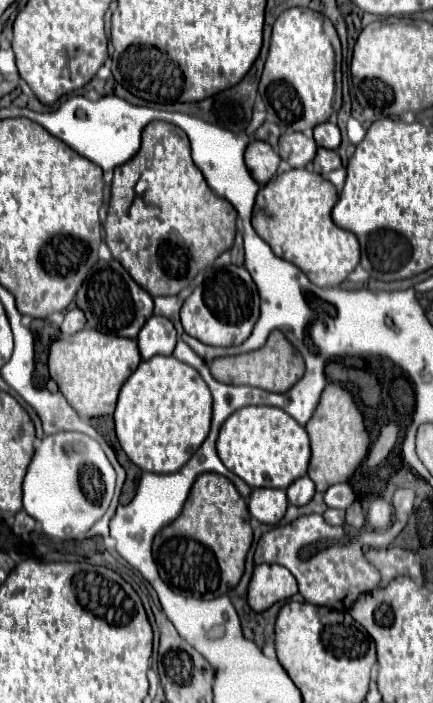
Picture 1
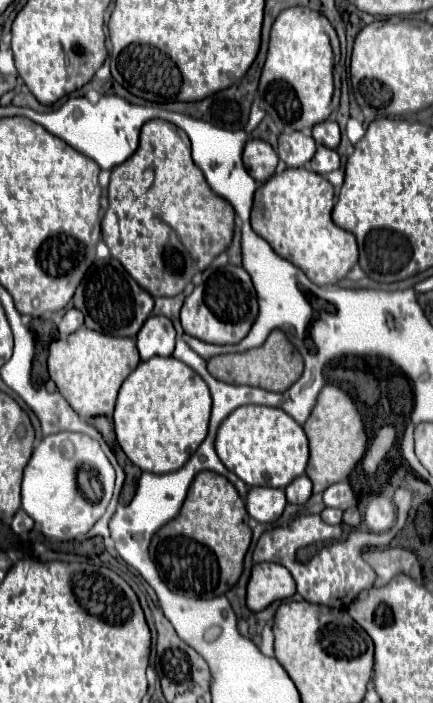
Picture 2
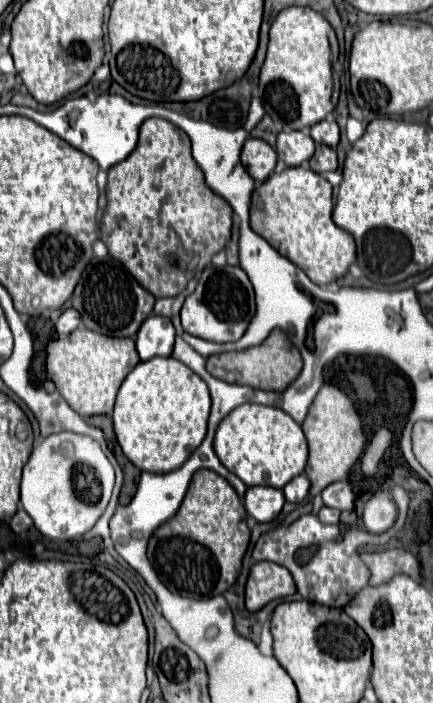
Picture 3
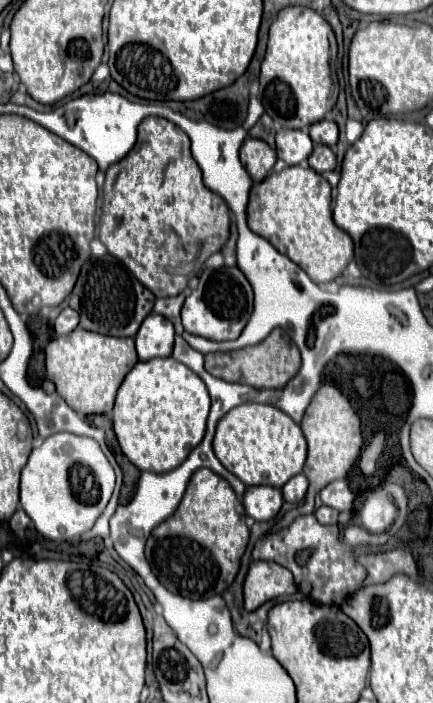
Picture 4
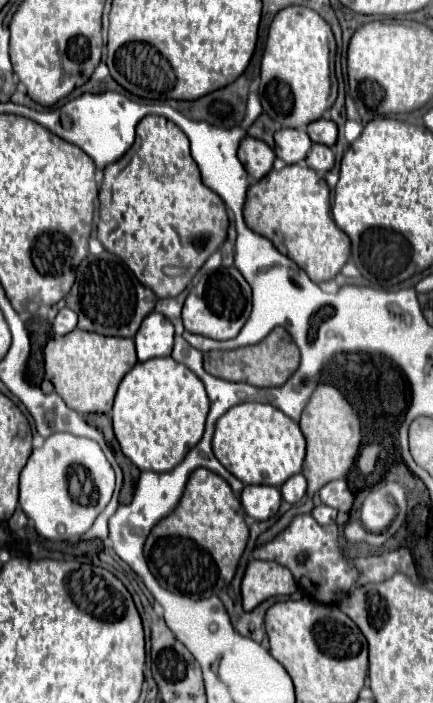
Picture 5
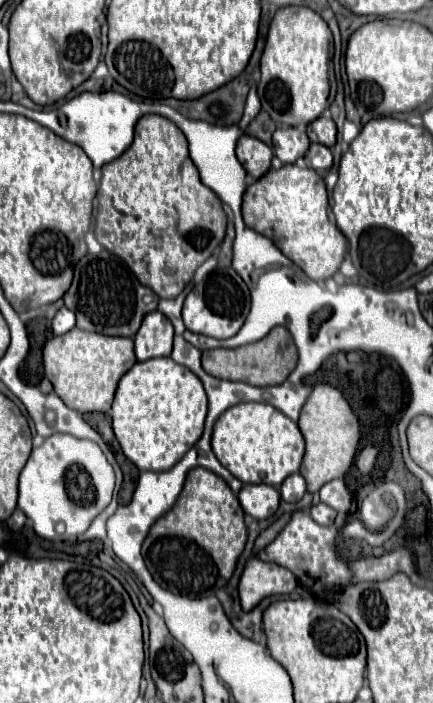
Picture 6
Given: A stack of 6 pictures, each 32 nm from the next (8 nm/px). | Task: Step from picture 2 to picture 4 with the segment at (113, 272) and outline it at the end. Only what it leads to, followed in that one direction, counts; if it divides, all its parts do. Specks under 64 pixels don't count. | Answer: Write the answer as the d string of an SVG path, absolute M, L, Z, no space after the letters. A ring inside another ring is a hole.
M104 254L100 258L90 256L90 260L84 262L78 282L72 290L72 294L68 296L68 306L80 314L80 328L98 332L98 334L106 334L106 336L130 336L132 338L132 336L136 336L142 320L152 312L154 300L156 300L156 296L148 288L144 288L118 258L114 258L112 254Z

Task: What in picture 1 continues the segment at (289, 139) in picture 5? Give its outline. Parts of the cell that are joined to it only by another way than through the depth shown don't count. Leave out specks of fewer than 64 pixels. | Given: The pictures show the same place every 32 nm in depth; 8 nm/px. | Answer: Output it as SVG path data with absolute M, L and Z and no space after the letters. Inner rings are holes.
M290 132L280 136L278 154L286 160L292 168L304 168L316 156L316 142L302 132Z

